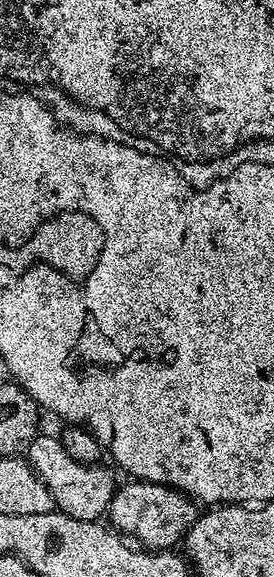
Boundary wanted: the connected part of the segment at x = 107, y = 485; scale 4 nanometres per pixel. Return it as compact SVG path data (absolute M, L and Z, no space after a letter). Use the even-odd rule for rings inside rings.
M39 434L24 453L25 459L34 468L34 472L48 486L48 494L52 494L55 509L72 518L101 521L107 515L114 497L116 479L101 463L81 464L71 458L68 450L64 450L61 439L57 435Z

